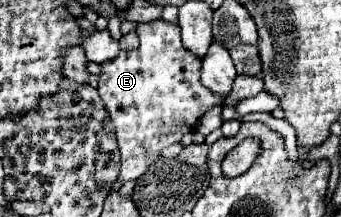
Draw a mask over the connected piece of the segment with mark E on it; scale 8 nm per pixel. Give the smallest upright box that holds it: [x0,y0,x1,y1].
[99,20,221,182]

